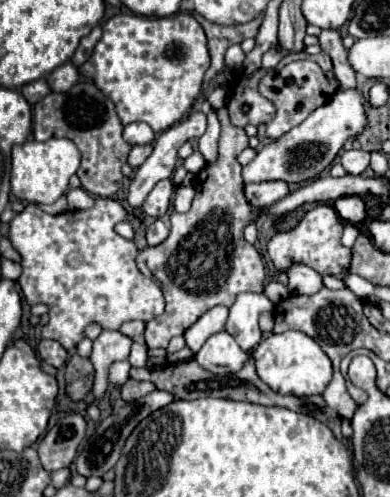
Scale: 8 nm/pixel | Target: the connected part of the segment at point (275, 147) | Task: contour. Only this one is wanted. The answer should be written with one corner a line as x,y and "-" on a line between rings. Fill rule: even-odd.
357,88
339,90
327,104
323,104
313,114
309,114
305,122
291,128
279,140
263,146
257,152
257,156
247,166
243,166
241,172
243,182
253,184
253,182
283,180
287,184
297,184
317,178
325,168
331,166
343,144
349,138
359,136
367,128
367,114
363,102
365,102
363,94

